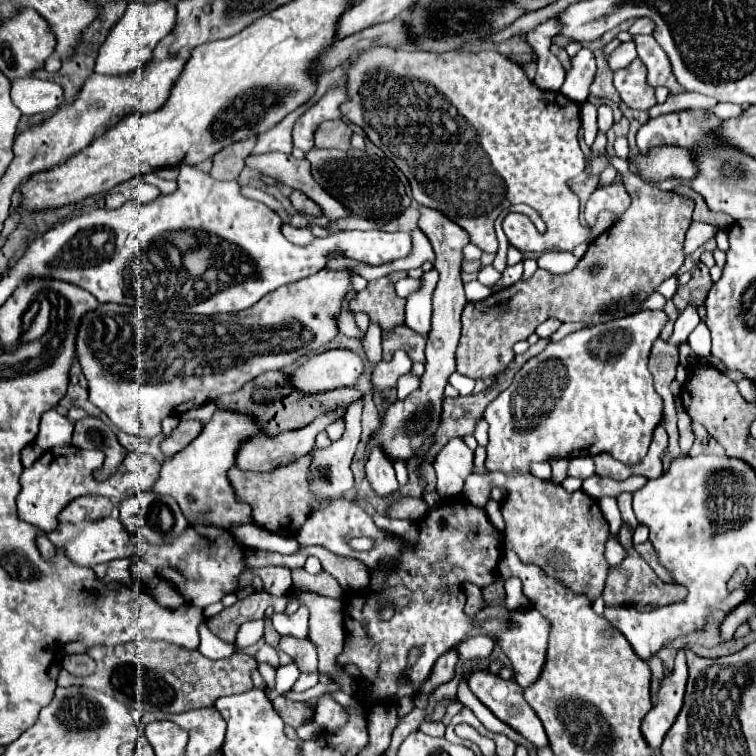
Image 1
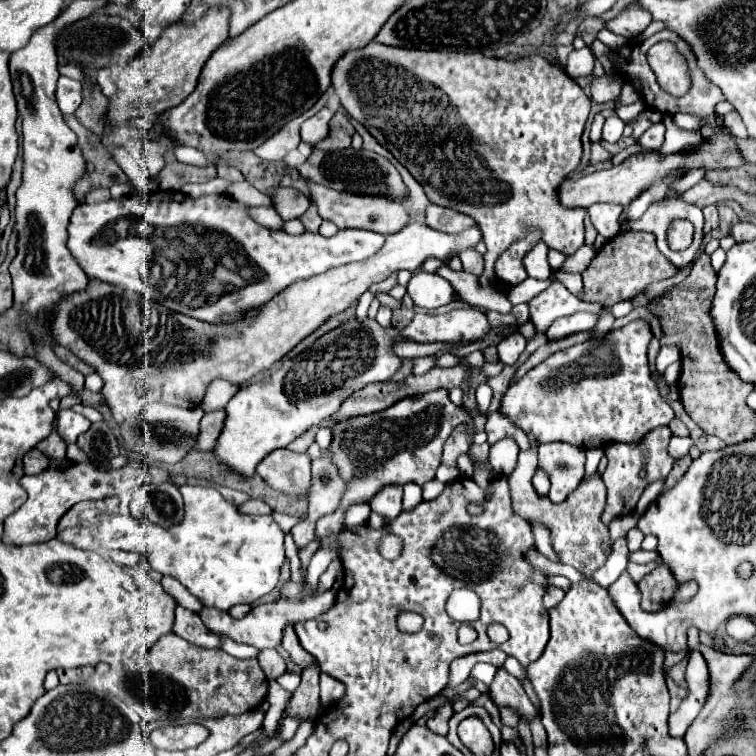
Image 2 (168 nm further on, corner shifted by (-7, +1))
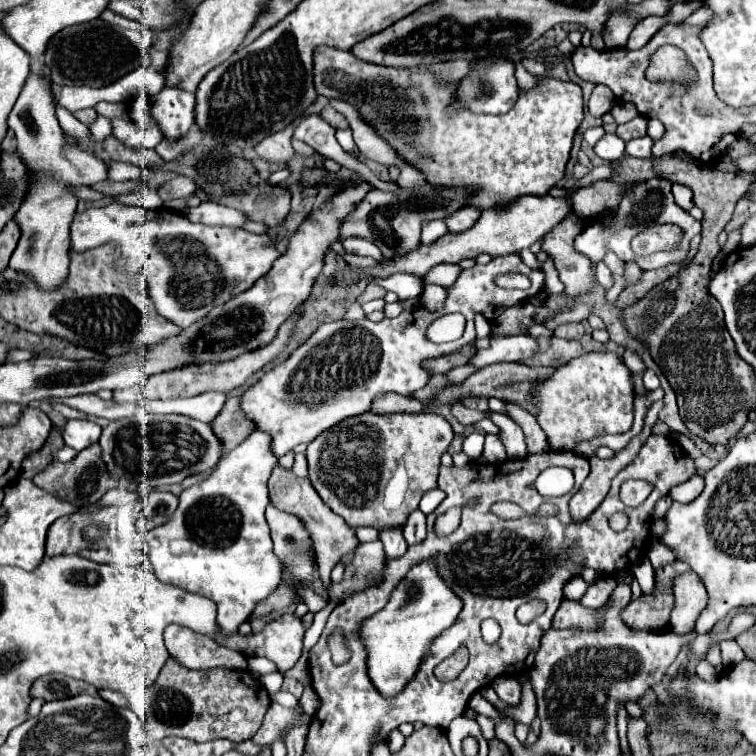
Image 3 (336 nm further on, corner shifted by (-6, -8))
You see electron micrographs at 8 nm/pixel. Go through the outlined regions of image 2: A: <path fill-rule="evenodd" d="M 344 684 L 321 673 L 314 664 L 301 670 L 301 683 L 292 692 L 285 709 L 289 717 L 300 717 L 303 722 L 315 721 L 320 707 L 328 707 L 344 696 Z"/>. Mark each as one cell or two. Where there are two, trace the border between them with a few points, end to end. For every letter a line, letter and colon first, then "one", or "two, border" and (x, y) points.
A: two, border (321, 673), (318, 677), (318, 685), (319, 699), (323, 705)

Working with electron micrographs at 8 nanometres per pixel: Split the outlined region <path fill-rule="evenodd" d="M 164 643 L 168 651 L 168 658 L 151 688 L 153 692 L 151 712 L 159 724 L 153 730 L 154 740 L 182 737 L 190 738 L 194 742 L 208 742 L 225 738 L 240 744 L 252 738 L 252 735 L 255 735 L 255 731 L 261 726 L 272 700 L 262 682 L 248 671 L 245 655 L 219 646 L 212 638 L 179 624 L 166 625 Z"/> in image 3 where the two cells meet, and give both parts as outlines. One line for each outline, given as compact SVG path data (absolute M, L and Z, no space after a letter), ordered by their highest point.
M166 625L164 643L168 655L174 656L177 661L192 670L208 670L215 667L248 670L245 655L219 646L212 638L198 634L183 625Z
M168 655L151 688L151 712L159 724L153 730L154 740L182 737L194 742L208 742L225 738L240 744L252 738L261 726L272 700L262 682L251 673L244 669L220 667L192 670Z

